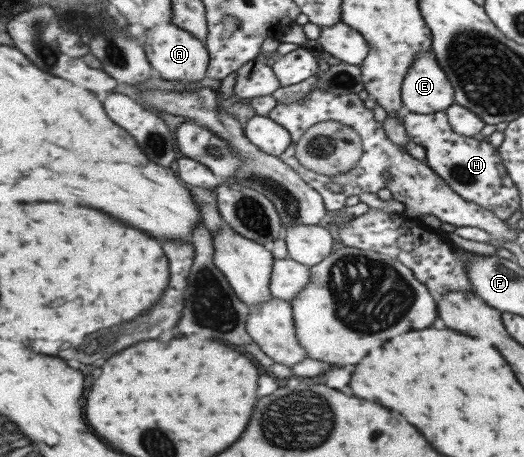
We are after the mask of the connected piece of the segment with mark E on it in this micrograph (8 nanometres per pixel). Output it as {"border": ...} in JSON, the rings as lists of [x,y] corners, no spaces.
{"border":[[[430,48],[414,56],[404,75],[400,96],[403,112],[415,114],[446,111],[454,102],[453,88]]]}

